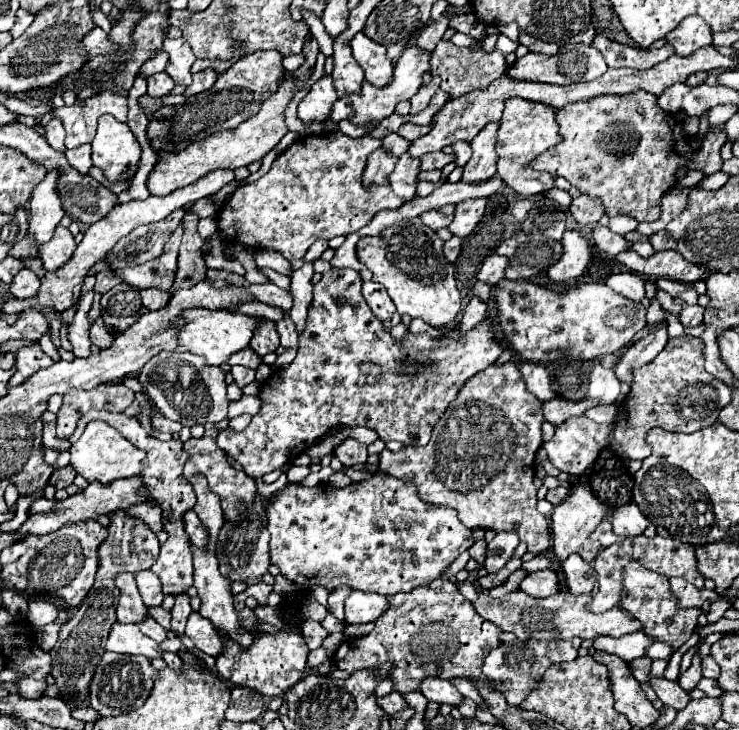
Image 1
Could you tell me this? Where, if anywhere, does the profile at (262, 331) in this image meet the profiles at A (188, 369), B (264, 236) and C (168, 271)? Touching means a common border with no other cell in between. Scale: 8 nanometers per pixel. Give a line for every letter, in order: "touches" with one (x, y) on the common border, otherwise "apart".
A: apart
B: apart
C: apart

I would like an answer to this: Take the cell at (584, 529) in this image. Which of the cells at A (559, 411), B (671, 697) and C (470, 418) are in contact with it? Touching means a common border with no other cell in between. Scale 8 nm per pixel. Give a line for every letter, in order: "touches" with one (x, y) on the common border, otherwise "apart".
A: apart
B: apart
C: touches (550, 534)

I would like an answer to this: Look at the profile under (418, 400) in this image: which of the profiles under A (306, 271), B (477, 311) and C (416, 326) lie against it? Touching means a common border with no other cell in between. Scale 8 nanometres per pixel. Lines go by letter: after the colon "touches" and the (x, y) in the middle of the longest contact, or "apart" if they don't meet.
A: touches (308, 310)
B: touches (469, 330)
C: touches (425, 334)

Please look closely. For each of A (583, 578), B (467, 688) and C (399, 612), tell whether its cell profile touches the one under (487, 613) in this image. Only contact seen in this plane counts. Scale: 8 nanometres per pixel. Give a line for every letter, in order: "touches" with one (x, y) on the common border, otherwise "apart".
A: touches (578, 594)
B: apart
C: touches (485, 618)

